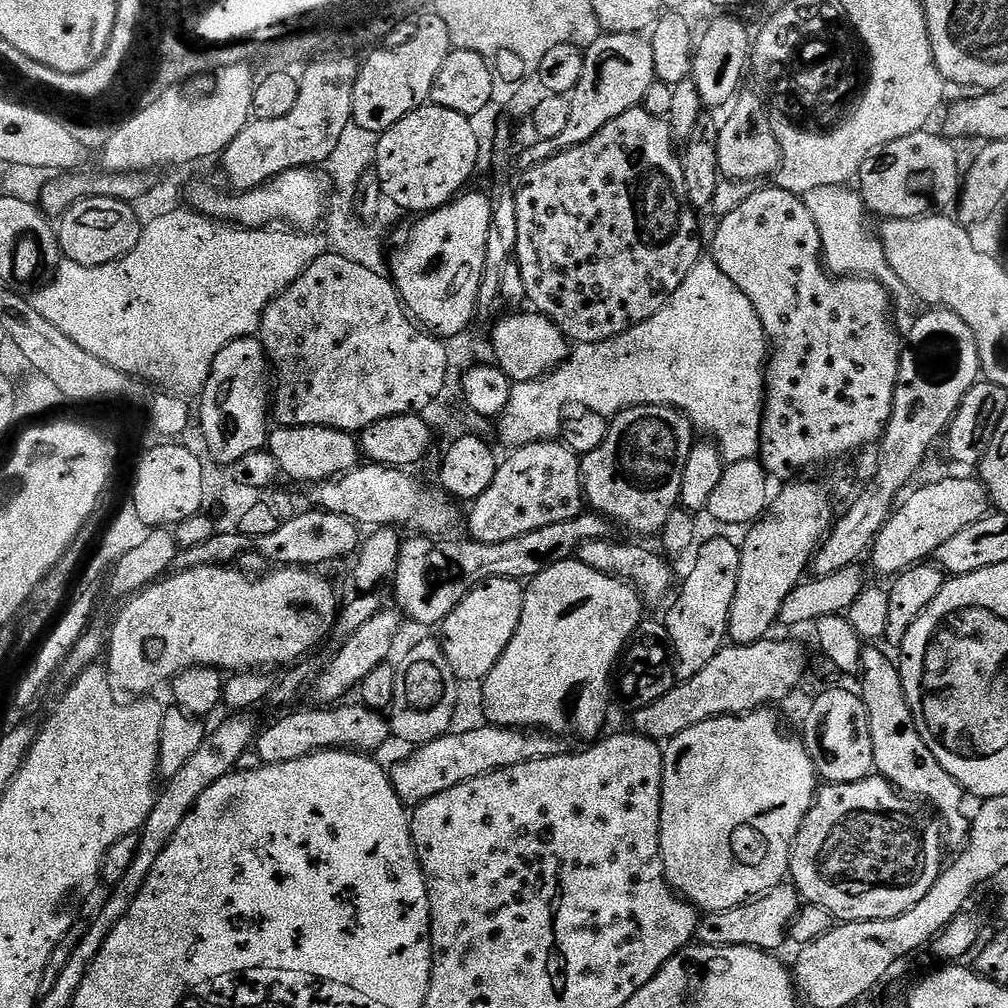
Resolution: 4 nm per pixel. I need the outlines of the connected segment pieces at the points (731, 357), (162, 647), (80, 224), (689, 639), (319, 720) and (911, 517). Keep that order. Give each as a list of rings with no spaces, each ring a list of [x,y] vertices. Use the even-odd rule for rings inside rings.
[[[702,258],[693,266],[690,274],[686,274],[682,286],[678,286],[678,290],[665,302],[662,310],[655,312],[650,319],[644,320],[640,324],[635,324],[633,328],[627,328],[622,335],[615,336],[609,340],[603,340],[597,344],[576,344],[571,349],[568,359],[555,372],[548,373],[541,380],[531,380],[525,384],[513,383],[510,390],[510,402],[506,402],[504,411],[498,417],[500,440],[505,444],[505,449],[515,450],[522,446],[537,444],[543,440],[557,439],[562,432],[562,421],[566,416],[564,407],[567,404],[577,404],[575,406],[577,409],[593,412],[605,418],[611,418],[617,412],[623,412],[626,408],[637,408],[643,404],[665,404],[668,408],[683,412],[691,420],[693,429],[700,431],[701,428],[708,435],[705,437],[714,441],[716,447],[720,449],[720,459],[724,461],[725,465],[754,460],[760,454],[760,423],[764,417],[764,370],[768,363],[769,355],[768,336],[764,332],[762,322],[758,318],[750,298],[746,298],[746,294],[742,294],[742,290],[738,290],[738,286],[734,286],[734,282],[730,282],[730,278],[726,278],[726,274],[722,274],[722,270],[718,270],[718,266],[711,258]]]
[[[191,566],[185,572],[177,571],[175,574],[169,574],[154,584],[149,584],[142,591],[135,593],[132,600],[116,616],[116,621],[112,624],[112,637],[109,635],[106,640],[106,661],[108,660],[108,672],[111,683],[117,689],[125,688],[132,694],[152,694],[152,691],[160,683],[171,681],[173,676],[180,672],[185,672],[187,668],[219,668],[228,674],[240,674],[245,670],[272,670],[275,664],[284,664],[283,666],[292,666],[305,659],[304,651],[311,646],[312,641],[328,640],[330,633],[336,623],[338,615],[338,599],[336,592],[332,589],[332,584],[324,576],[319,576],[319,571],[305,570],[303,567],[277,567],[274,572],[262,580],[251,580],[244,572],[239,572],[236,566],[221,566],[219,568],[210,568],[207,566]]]
[[[86,198],[75,204],[58,220],[58,239],[63,259],[78,262],[78,266],[106,266],[130,254],[134,246],[138,246],[138,238],[142,231],[142,220],[136,217],[136,210],[133,205],[118,202],[114,198]]]
[[[720,536],[702,544],[680,588],[680,597],[673,602],[668,617],[662,620],[666,639],[672,646],[674,676],[680,682],[694,678],[694,674],[698,674],[698,670],[702,670],[706,662],[710,662],[710,658],[714,658],[725,647],[730,606],[734,602],[734,590],[738,590],[740,548]]]
[[[332,706],[328,712],[296,712],[293,716],[288,716],[285,720],[277,722],[273,728],[264,731],[255,741],[255,751],[260,751],[260,756],[265,765],[281,764],[282,762],[294,762],[303,756],[309,756],[312,752],[321,750],[351,750],[353,752],[363,752],[372,754],[383,746],[390,737],[389,721],[381,713],[373,712],[371,708],[355,706],[356,708],[340,708],[344,706]]]
[[[976,478],[940,480],[937,484],[928,484],[917,492],[911,492],[899,501],[898,507],[884,523],[870,549],[870,561],[887,578],[895,578],[901,572],[935,557],[942,542],[954,538],[958,530],[974,526],[974,522],[983,520],[990,512],[988,491]]]

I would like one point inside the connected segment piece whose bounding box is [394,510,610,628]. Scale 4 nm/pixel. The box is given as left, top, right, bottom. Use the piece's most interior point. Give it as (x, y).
(431, 579)

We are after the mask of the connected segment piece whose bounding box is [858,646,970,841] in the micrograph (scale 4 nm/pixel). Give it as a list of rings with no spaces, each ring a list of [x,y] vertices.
[[[868,646],[860,659],[859,680],[858,695],[866,706],[870,742],[874,742],[873,769],[897,792],[935,809],[939,819],[946,825],[947,835],[949,832],[954,839],[963,841],[970,827],[969,817],[964,817],[963,812],[966,793],[962,785],[945,770],[942,762],[930,754],[930,746],[922,742],[922,734],[918,734],[918,726],[902,686],[899,667],[893,661],[892,664],[888,661],[887,654],[880,646]]]

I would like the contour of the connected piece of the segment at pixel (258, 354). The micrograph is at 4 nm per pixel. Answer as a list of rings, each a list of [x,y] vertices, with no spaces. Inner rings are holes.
[[[257,337],[235,340],[217,354],[200,398],[202,436],[207,450],[218,463],[234,466],[248,454],[267,447],[270,431],[270,365]]]

